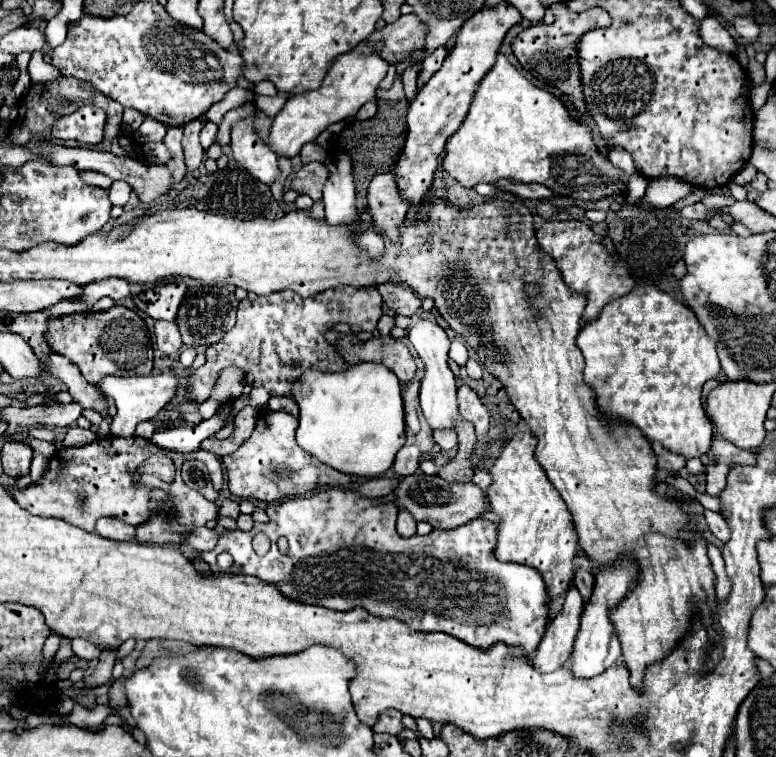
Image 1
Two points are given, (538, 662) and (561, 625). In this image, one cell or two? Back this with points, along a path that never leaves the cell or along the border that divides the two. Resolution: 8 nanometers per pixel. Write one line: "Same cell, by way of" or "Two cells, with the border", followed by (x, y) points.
Same cell, by way of (555, 653)

